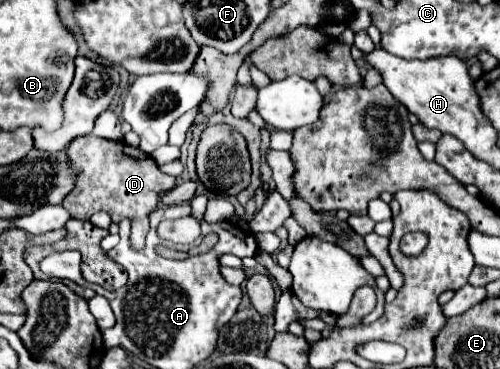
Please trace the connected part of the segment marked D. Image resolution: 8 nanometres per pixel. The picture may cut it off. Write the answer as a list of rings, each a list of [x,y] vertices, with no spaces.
[[[78,136],[74,138],[66,148],[64,148],[66,156],[68,156],[68,162],[72,164],[74,170],[80,170],[76,174],[76,184],[72,188],[72,192],[66,194],[66,198],[62,200],[62,206],[70,212],[72,218],[80,218],[80,220],[90,220],[90,216],[94,212],[108,212],[110,218],[114,222],[120,222],[124,218],[132,220],[132,222],[148,222],[148,216],[150,216],[150,210],[156,208],[160,196],[164,192],[168,192],[170,188],[176,186],[176,178],[174,176],[168,176],[164,174],[158,164],[152,160],[150,154],[142,152],[140,148],[132,148],[124,142],[118,142],[118,140],[106,140],[106,138],[98,138],[98,136]]]

